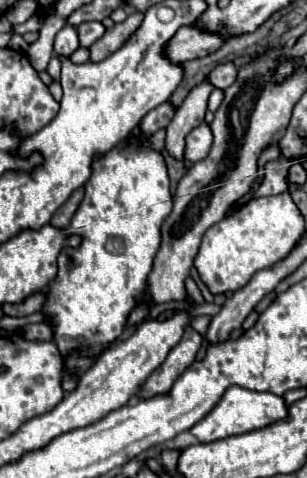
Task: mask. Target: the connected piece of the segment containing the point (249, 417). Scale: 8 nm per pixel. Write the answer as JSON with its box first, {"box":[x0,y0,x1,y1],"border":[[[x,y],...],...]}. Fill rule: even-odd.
{"box":[191,387,289,443],"border":[[[229,387],[227,393],[223,395],[223,399],[215,405],[215,409],[211,413],[207,413],[193,429],[191,433],[201,441],[201,443],[211,443],[211,441],[219,441],[231,435],[241,435],[241,433],[249,433],[255,429],[263,429],[275,421],[283,421],[289,417],[289,407],[285,403],[283,397],[273,395],[273,393],[259,393],[259,391],[251,391],[251,389],[243,389],[243,387]]]}

